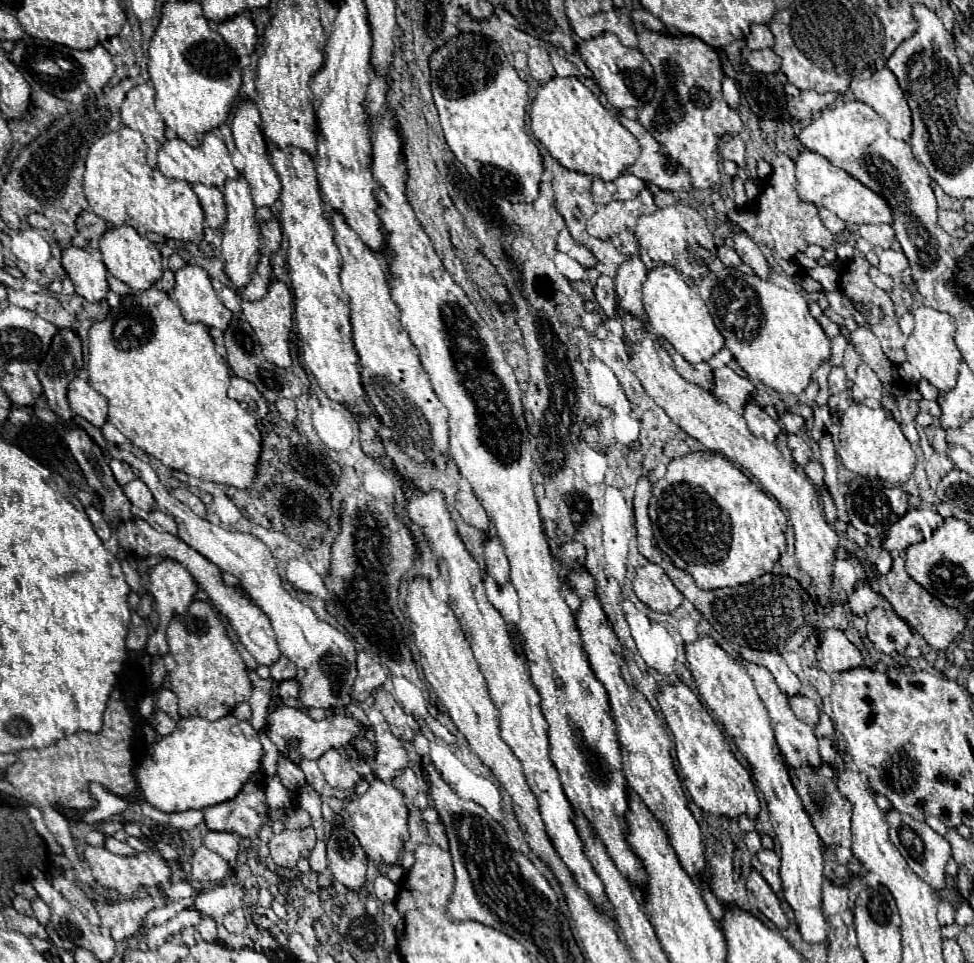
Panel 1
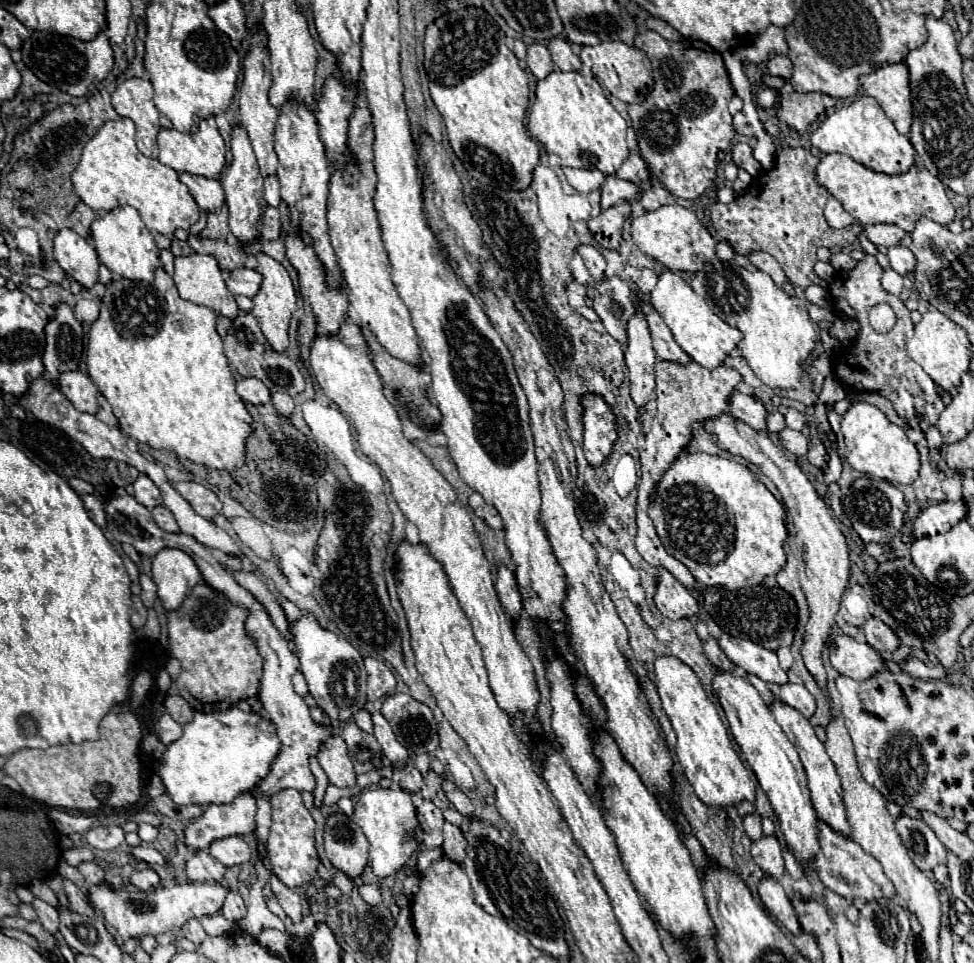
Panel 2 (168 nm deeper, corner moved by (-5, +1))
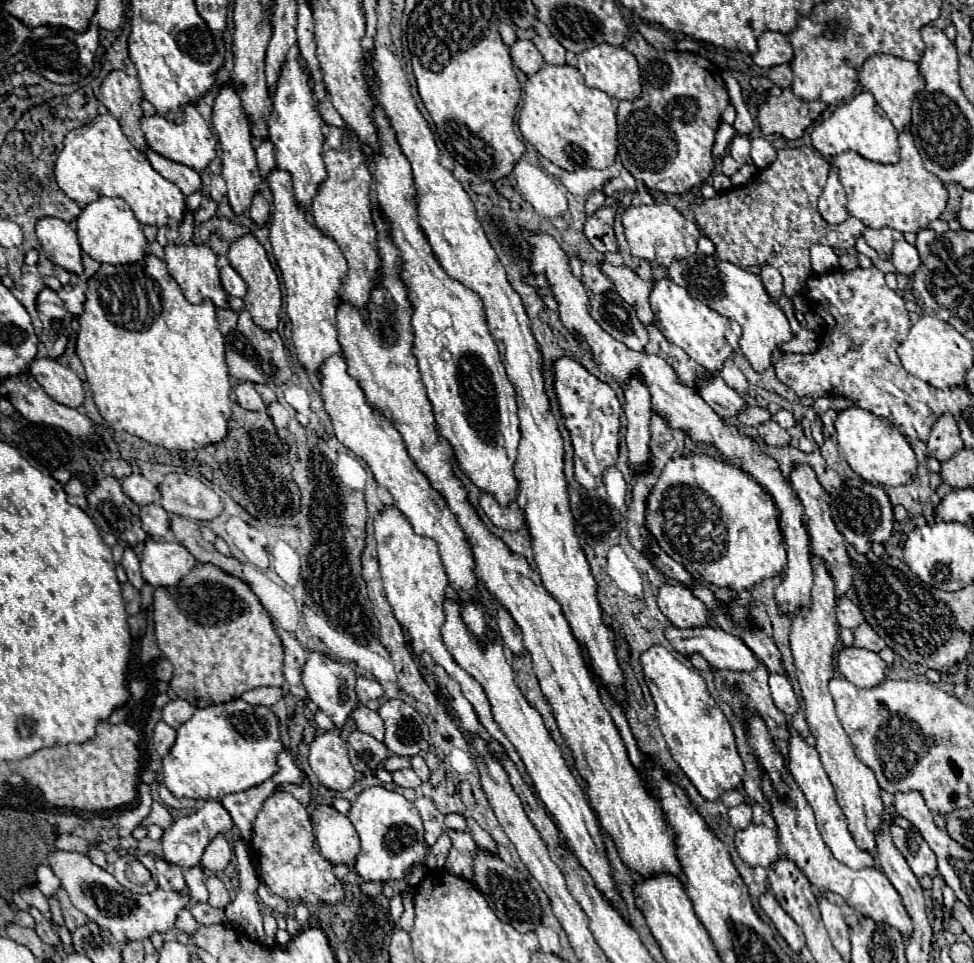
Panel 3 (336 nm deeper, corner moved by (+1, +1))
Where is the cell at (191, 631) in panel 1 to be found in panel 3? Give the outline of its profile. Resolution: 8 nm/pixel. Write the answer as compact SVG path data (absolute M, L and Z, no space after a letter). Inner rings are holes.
M198 565L178 585L160 587L154 591L154 623L156 641L166 659L174 665L174 677L170 681L172 691L194 707L210 707L238 699L244 691L256 687L282 687L282 663L284 649L274 631L268 611L252 589L240 579L224 575L218 567Z

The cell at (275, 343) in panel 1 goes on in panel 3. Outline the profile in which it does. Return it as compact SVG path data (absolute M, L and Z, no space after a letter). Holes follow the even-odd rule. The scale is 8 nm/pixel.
M248 233L242 239L238 239L236 243L232 243L232 247L228 251L228 261L248 285L248 293L244 297L244 309L252 315L252 321L258 327L262 327L264 331L276 331L278 315L280 315L280 307L282 307L282 291L280 291L276 271L270 265L264 247L254 239L254 235Z

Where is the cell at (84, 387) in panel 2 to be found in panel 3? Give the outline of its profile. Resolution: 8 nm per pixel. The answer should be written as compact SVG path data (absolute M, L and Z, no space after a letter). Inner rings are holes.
M40 357L34 359L34 363L30 365L30 373L56 403L74 409L78 409L84 403L82 381L70 367L48 357Z

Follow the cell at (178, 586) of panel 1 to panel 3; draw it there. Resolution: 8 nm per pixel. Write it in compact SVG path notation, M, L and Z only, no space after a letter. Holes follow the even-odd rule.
M148 539L142 551L142 577L154 589L158 587L172 587L192 567L196 567L196 559L190 551L180 543L168 543L160 539Z

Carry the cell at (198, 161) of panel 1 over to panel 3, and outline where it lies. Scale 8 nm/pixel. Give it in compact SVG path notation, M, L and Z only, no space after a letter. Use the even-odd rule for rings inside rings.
M188 105L184 109L184 121L182 123L170 123L160 115L144 117L142 119L142 131L144 131L148 147L152 151L156 151L158 155L162 155L170 161L192 167L194 171L202 171L216 157L216 139L210 131L208 123L202 119L202 115L196 111L194 105Z

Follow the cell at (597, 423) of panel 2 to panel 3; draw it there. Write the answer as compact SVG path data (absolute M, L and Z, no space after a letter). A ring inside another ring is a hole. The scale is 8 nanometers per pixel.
M570 357L558 359L554 365L554 373L554 389L574 445L574 477L582 487L596 489L602 483L602 471L618 461L620 401L606 383L596 379Z

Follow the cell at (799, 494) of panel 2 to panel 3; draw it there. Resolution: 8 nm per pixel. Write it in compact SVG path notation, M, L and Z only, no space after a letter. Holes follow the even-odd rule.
M810 555L812 559L812 569L814 569L814 587L812 587L812 601L810 607L800 607L800 611L792 619L792 629L790 629L790 647L792 647L792 657L794 657L794 667L798 673L802 697L806 703L806 721L810 731L816 737L816 749L820 753L822 765L834 785L836 801L842 807L848 829L856 841L856 845L862 851L872 853L878 859L876 851L876 835L882 827L882 813L884 813L884 803L880 799L880 787L876 783L876 777L872 771L860 763L854 755L854 749L850 745L848 735L844 733L832 695L828 691L828 681L834 675L834 645L838 641L838 623L836 623L836 593L834 593L834 577L830 575L826 561L818 555Z

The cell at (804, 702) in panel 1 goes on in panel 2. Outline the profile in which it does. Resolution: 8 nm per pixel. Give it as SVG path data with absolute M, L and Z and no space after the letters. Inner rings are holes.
M784 683L778 685L776 689L778 699L790 707L794 707L796 711L800 711L804 717L812 717L812 713L816 711L816 701L814 697L808 693L808 689L800 683Z

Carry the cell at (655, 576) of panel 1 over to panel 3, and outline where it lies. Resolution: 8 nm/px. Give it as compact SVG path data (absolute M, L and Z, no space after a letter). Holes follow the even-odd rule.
M662 585L656 595L660 611L674 627L700 627L708 623L706 605L686 585Z

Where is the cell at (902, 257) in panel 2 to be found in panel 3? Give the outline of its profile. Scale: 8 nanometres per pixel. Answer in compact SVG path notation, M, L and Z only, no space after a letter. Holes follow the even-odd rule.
M904 239L894 243L894 249L892 249L892 255L890 255L890 261L894 263L896 271L902 273L902 275L912 275L916 271L916 267L920 265L920 257L918 257L918 251L914 245L906 243Z

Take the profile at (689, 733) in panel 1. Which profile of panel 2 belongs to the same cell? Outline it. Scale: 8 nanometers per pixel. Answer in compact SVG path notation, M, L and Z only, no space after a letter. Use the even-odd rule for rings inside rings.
M674 655L656 657L654 673L662 707L676 731L676 755L700 801L704 801L706 805L722 807L736 805L740 801L754 803L756 777L734 751L728 731L716 711L716 705L708 699L704 685L696 677L696 673Z

